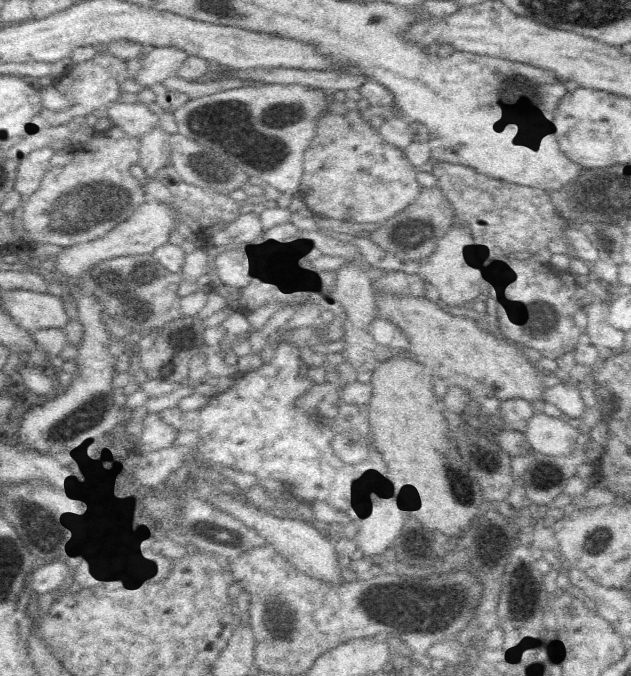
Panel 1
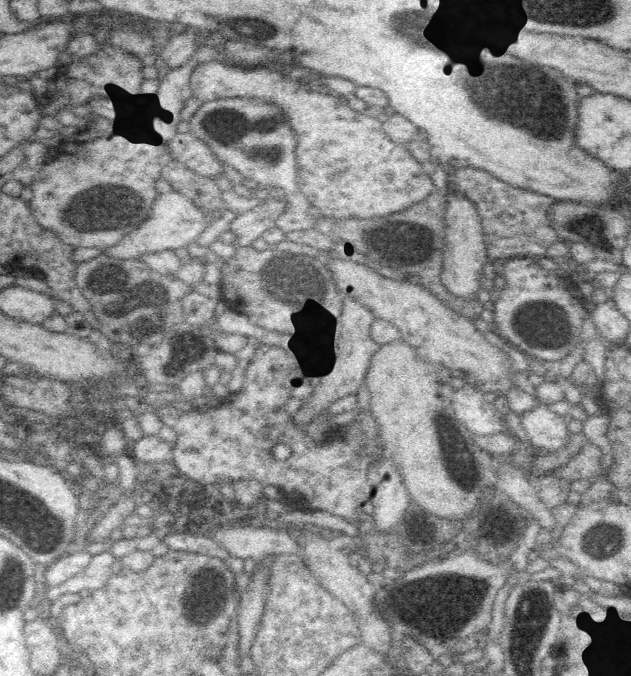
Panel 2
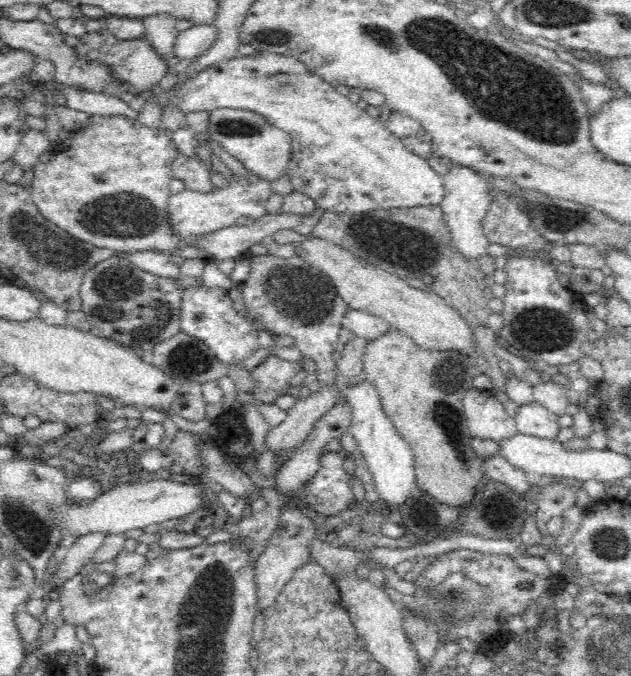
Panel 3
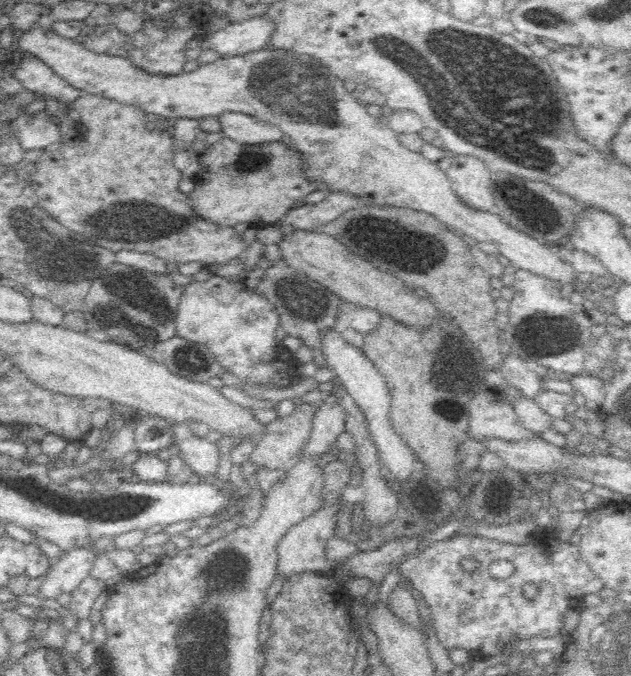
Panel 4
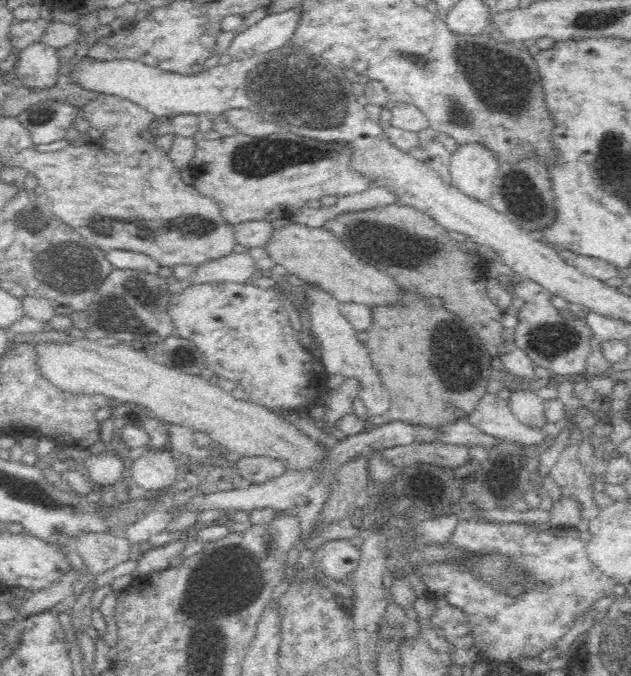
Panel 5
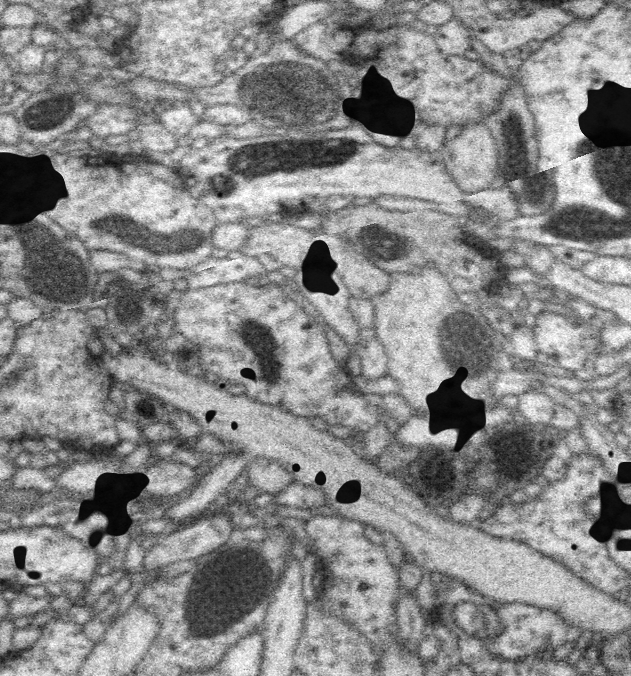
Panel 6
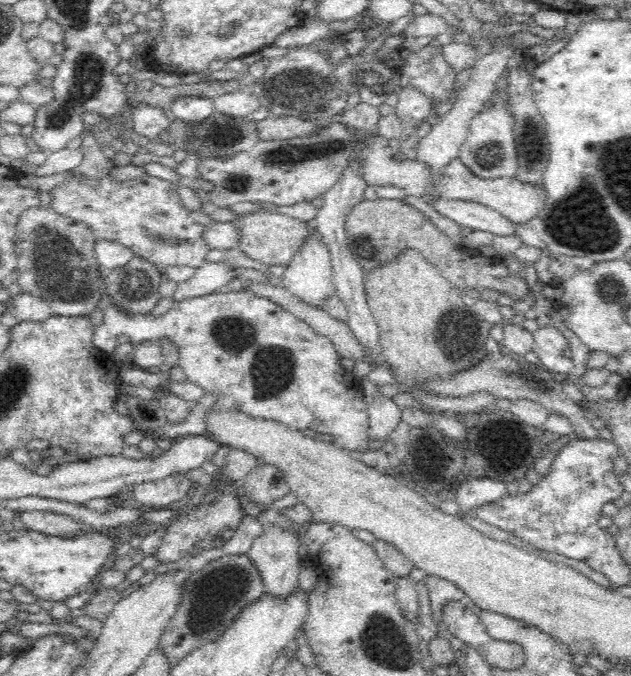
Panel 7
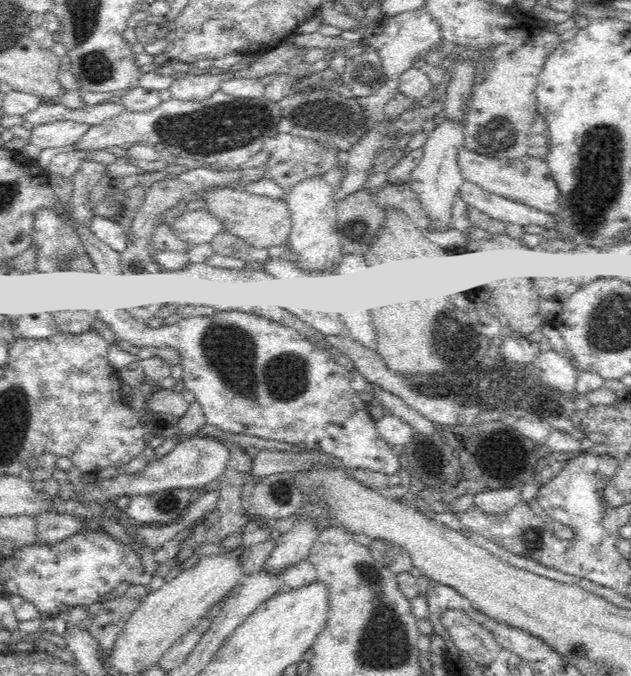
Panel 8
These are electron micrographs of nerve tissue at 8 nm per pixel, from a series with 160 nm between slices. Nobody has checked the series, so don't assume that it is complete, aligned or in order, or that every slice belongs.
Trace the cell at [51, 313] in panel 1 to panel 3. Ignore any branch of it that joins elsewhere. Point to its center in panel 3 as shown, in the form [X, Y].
[9, 302]

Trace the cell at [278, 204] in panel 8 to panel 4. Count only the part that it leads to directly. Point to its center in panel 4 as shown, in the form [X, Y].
[325, 260]

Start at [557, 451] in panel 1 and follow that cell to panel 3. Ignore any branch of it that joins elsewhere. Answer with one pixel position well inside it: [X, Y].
[536, 420]

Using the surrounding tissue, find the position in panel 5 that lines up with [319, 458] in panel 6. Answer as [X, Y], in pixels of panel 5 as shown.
[310, 461]

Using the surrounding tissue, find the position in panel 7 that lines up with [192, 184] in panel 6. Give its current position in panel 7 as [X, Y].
[201, 181]

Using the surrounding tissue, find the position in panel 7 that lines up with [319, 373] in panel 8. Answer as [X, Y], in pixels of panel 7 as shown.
[319, 359]

